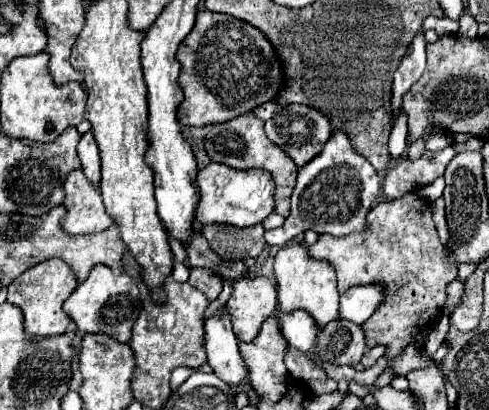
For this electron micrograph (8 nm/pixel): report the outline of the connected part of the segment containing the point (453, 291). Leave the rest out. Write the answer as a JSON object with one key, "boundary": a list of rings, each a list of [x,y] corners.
{"boundary":[[[452,281],[452,283],[448,285],[448,299],[446,299],[446,303],[444,303],[442,315],[450,315],[450,313],[454,311],[454,307],[458,305],[462,293],[464,293],[464,283],[462,283],[462,281]]]}

